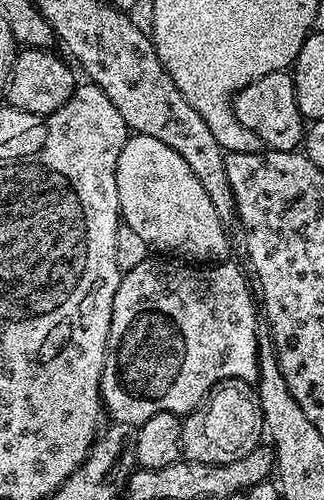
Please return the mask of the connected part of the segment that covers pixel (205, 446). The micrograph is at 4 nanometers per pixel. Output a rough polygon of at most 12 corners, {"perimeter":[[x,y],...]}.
{"perimeter":[[227,377],[182,423],[182,457],[232,463],[264,437],[249,380]]}

